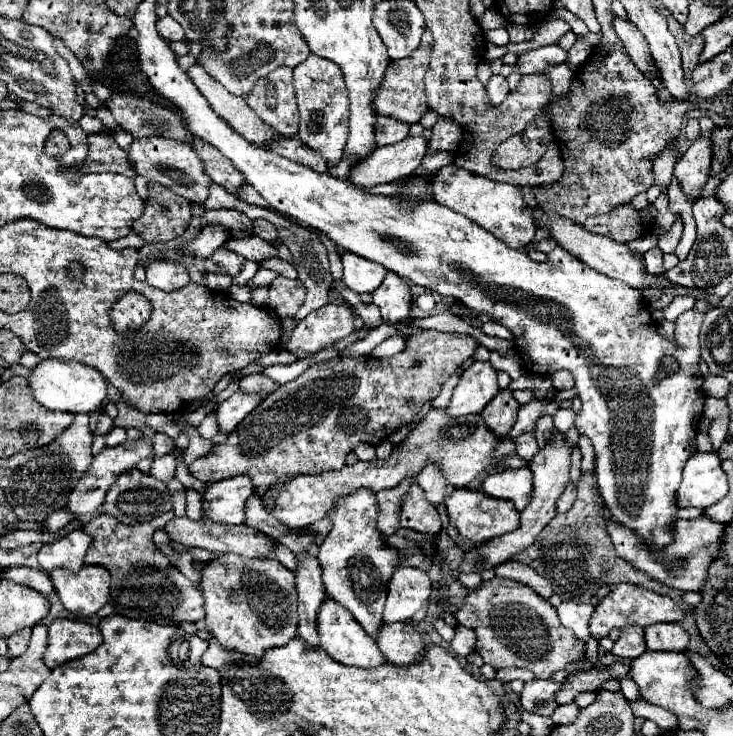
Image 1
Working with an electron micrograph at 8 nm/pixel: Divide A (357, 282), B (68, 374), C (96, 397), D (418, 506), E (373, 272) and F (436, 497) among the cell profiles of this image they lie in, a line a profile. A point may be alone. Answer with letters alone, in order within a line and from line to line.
A E
B C
D
F

